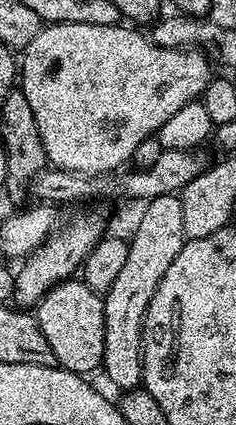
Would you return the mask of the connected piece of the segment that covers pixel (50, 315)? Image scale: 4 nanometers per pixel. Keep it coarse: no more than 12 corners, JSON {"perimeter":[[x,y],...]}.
{"perimeter":[[88,281],[52,286],[35,317],[56,365],[101,366],[105,299]]}

